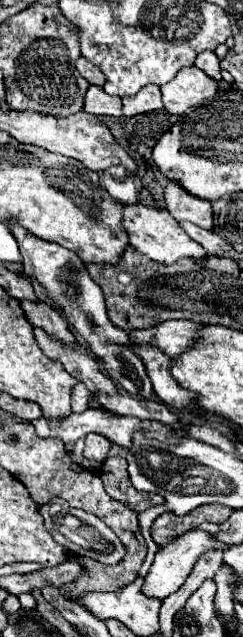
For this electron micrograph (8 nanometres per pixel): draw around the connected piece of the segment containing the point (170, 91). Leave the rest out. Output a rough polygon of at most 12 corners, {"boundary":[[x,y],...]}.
{"boundary":[[183,67],[161,87],[165,111],[183,115],[215,97],[217,79]]}

